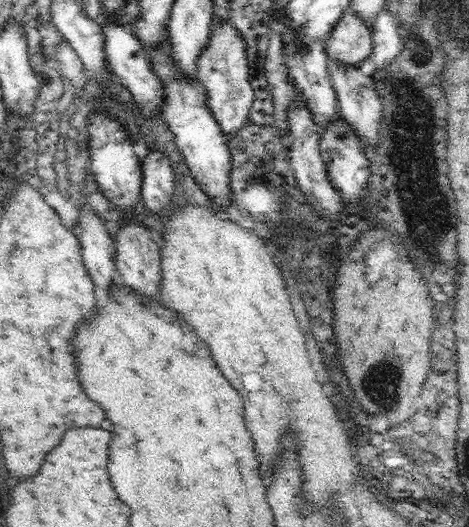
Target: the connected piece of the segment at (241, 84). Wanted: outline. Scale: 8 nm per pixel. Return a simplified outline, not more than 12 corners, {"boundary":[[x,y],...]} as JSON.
{"boundary":[[214,26],[197,60],[207,106],[228,137],[250,120],[243,36]]}

